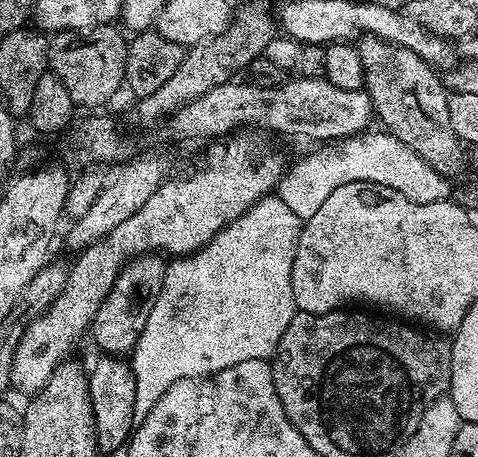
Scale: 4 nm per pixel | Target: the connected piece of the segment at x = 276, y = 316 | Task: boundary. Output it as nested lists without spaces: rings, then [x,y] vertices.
[[[224,226],[202,250],[197,250],[188,256],[174,257],[165,267],[163,284],[159,288],[155,308],[151,308],[151,316],[147,316],[147,324],[143,324],[143,332],[131,351],[131,365],[135,376],[135,419],[145,418],[147,412],[151,412],[151,408],[155,406],[155,400],[159,400],[159,396],[163,396],[163,392],[167,392],[167,388],[171,388],[171,384],[175,384],[179,380],[187,380],[188,378],[204,380],[219,373],[223,368],[243,364],[243,360],[272,359],[277,352],[279,340],[283,336],[283,332],[287,332],[287,324],[291,324],[295,313],[293,293],[291,292],[292,267],[249,266],[249,262],[245,262],[245,234],[241,234],[241,226]]]

